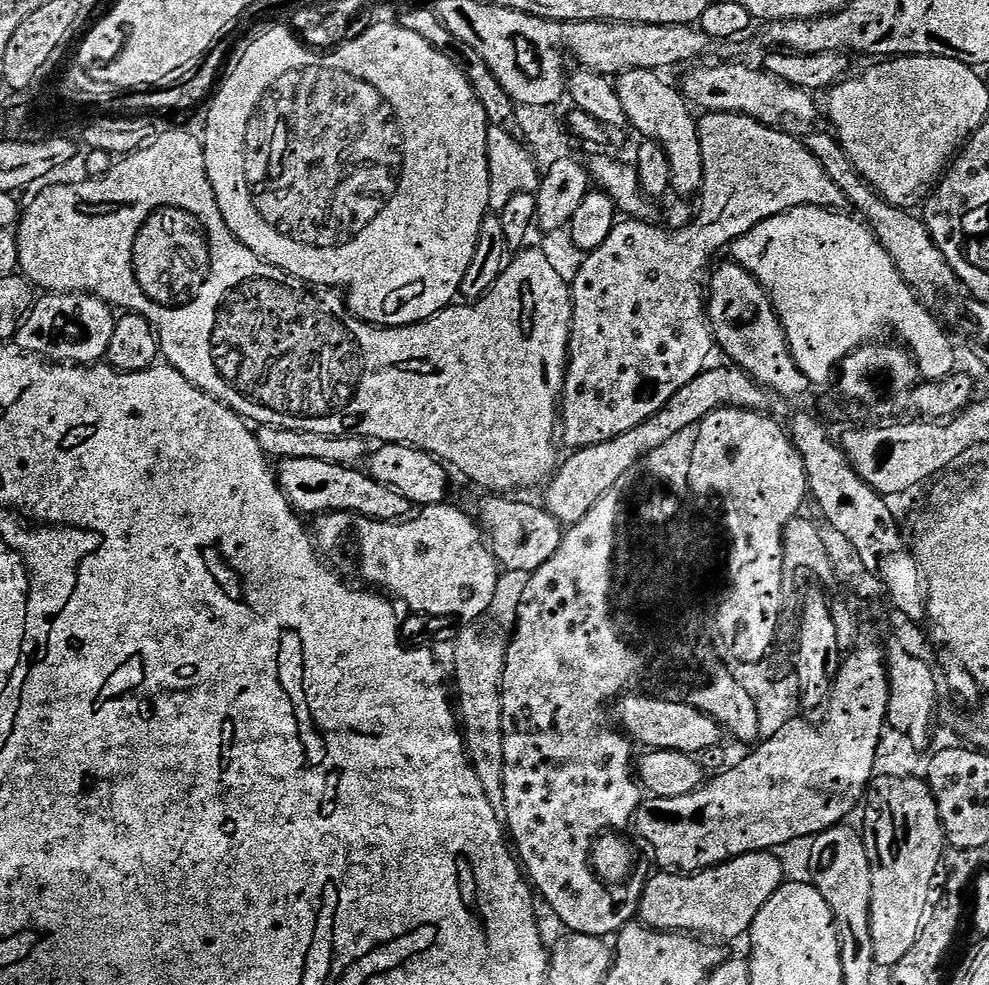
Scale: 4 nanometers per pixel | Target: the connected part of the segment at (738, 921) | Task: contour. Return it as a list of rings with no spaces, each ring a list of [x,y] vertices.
[[[775,851],[751,852],[735,856],[715,868],[696,873],[661,871],[646,884],[638,900],[641,921],[657,931],[681,931],[715,938],[717,941],[736,940],[751,929],[758,910],[785,883],[783,862]]]

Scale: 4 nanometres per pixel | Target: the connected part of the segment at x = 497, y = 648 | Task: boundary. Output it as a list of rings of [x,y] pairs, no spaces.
[[[468,622],[463,625],[464,628],[456,636],[456,649],[452,652],[452,668],[456,671],[456,688],[454,684],[454,690],[460,694],[460,700],[458,696],[458,710],[462,715],[462,730],[466,743],[468,745],[468,753],[472,758],[472,764],[476,767],[476,773],[478,774],[480,781],[482,782],[484,789],[486,790],[488,797],[492,799],[492,803],[500,806],[504,803],[504,731],[502,730],[502,682],[504,681],[504,667],[506,666],[506,654],[508,653],[509,641],[504,640],[504,636],[495,628],[492,624],[484,624],[488,622]]]

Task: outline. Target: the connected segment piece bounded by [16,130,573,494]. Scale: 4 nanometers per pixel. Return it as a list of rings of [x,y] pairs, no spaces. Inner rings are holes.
[[[165,130],[145,148],[117,159],[105,176],[83,179],[77,184],[56,184],[53,188],[38,193],[33,198],[32,205],[23,209],[16,238],[20,247],[19,271],[37,289],[48,294],[87,292],[105,300],[113,309],[123,310],[125,313],[137,312],[144,316],[155,326],[160,337],[163,359],[171,367],[177,368],[194,387],[227,404],[245,420],[257,420],[257,425],[313,432],[327,437],[355,434],[372,442],[411,444],[414,448],[430,453],[437,460],[447,462],[453,469],[456,467],[474,483],[489,488],[487,491],[492,494],[512,494],[515,493],[512,492],[515,488],[532,488],[535,484],[543,485],[551,481],[558,467],[558,409],[562,404],[564,380],[568,376],[573,316],[569,281],[564,281],[563,274],[552,265],[552,260],[546,253],[539,252],[532,246],[517,251],[507,261],[504,272],[498,282],[494,282],[492,291],[478,301],[453,303],[443,308],[438,315],[423,320],[421,324],[411,324],[405,328],[381,328],[359,320],[339,291],[313,286],[266,263],[232,233],[230,226],[226,226],[226,218],[222,218],[222,210],[218,210],[218,198],[206,174],[204,145],[199,135]]]

